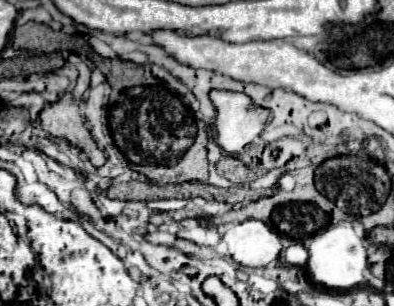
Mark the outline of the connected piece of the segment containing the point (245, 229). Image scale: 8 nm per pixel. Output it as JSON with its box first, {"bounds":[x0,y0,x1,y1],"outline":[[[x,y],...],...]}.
{"bounds":[222,219,282,267],"outline":[[[256,219],[234,225],[232,235],[226,229],[222,239],[226,241],[232,259],[244,267],[266,267],[278,261],[282,253],[282,237]]]}

